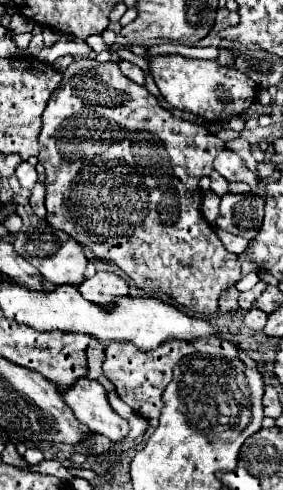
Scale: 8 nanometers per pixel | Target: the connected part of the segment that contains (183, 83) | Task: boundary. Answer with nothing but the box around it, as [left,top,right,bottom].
[131,45,257,121]

